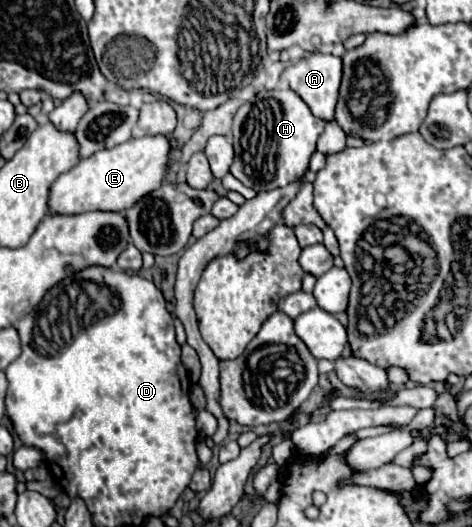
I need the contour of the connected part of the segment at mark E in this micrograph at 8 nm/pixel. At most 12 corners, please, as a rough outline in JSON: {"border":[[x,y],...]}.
{"border":[[166,135],[80,159],[50,211],[126,211],[164,183]]}

